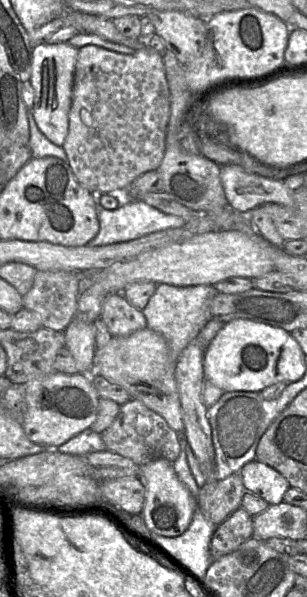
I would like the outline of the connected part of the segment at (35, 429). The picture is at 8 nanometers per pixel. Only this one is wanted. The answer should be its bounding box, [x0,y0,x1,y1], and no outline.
[22,372,100,446]

